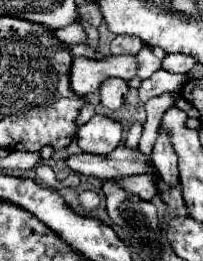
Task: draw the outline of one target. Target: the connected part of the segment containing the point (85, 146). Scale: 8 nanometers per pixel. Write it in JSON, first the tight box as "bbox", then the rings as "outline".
{"bbox":[76,114,122,154],"outline":[[[96,114],[78,130],[76,138],[82,152],[110,154],[122,142],[122,126]]]}

